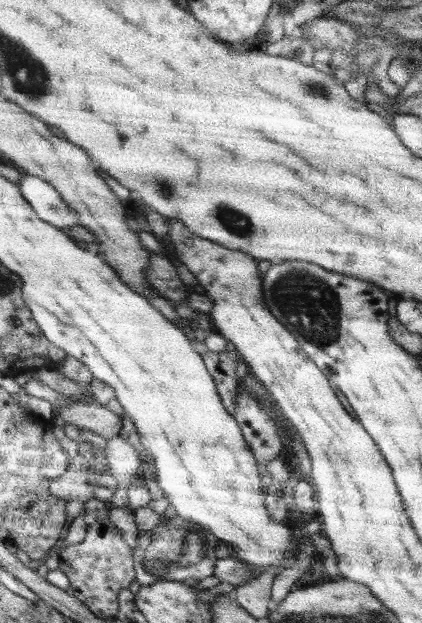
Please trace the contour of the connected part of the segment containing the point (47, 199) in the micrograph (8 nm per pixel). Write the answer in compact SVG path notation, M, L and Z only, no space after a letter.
M22 170L19 189L38 215L48 224L60 230L68 230L79 224L79 217L60 196L59 191L42 177L32 176Z

